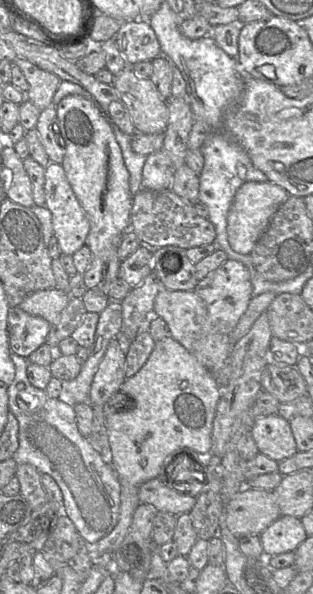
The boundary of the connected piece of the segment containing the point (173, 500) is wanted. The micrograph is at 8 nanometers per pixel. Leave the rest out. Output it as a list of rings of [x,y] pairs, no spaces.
[[[162,465],[161,473],[157,478],[148,480],[139,487],[140,503],[153,505],[160,512],[167,512],[178,516],[189,513],[196,503],[196,497],[182,494],[167,487],[167,466]]]

